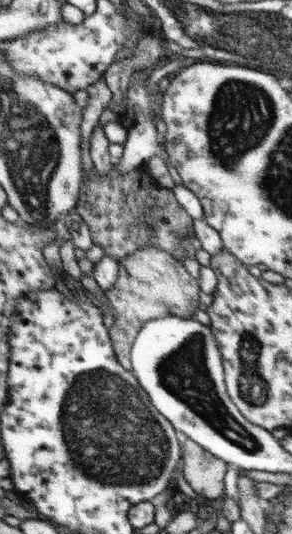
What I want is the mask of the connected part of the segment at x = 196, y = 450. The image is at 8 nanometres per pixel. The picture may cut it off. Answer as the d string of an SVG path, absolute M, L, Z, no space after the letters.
M188 439L183 452L182 473L193 490L208 500L220 501L225 494L225 472L228 464Z

